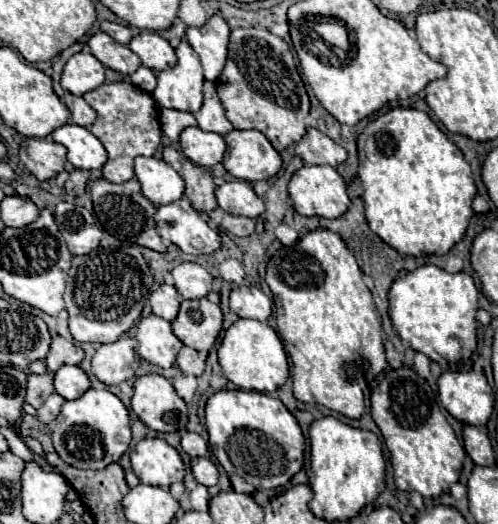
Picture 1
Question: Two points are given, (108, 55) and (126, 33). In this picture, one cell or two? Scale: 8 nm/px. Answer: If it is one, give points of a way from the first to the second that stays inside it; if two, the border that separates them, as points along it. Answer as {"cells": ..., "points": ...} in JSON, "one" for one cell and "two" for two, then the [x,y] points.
{"cells":"two","points":[[100,30],[108,34],[108,36],[110,36],[110,38],[113,38],[116,42],[119,42],[123,45],[128,45]]}

